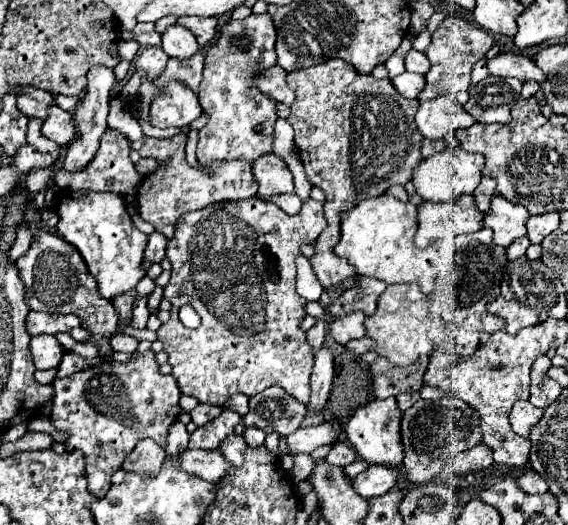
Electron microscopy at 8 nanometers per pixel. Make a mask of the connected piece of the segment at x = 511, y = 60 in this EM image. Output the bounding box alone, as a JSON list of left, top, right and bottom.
[487,52,545,84]

